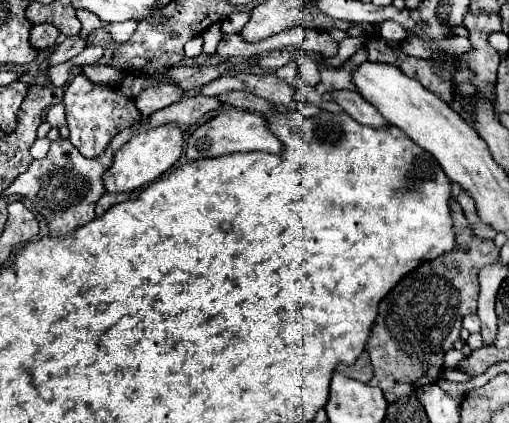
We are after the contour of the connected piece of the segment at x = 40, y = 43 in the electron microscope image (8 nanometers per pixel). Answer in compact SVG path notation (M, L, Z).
M32 25L30 29L30 45L34 45L34 49L50 49L56 43L56 37L60 35L58 29L54 29L54 25Z

